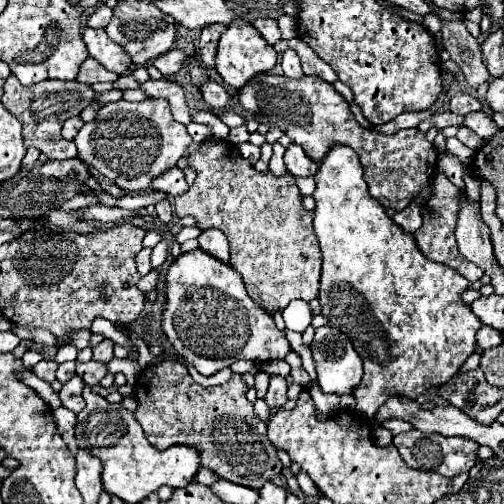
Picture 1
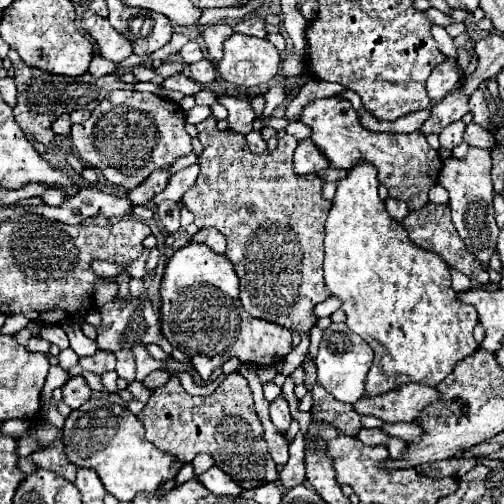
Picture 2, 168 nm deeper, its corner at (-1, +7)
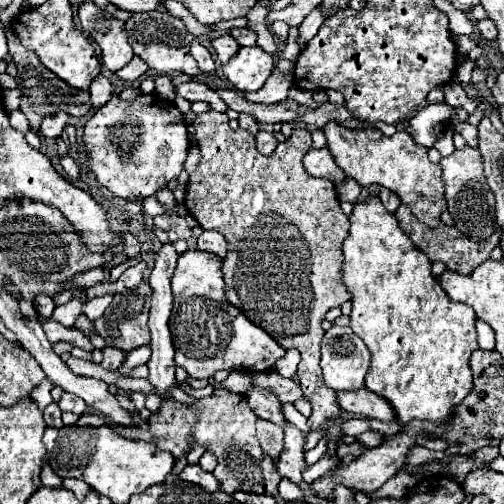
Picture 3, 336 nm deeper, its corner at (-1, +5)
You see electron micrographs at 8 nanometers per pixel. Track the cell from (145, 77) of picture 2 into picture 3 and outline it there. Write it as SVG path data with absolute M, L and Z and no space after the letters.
M158 76L156 78L156 92L164 98L164 100L174 100L174 86L170 82L170 76Z

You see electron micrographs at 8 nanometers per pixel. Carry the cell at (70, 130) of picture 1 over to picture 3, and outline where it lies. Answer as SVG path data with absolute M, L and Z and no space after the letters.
M58 112L54 116L46 116L44 124L40 124L40 134L46 136L46 138L58 138L66 124L68 124L68 114L66 112Z

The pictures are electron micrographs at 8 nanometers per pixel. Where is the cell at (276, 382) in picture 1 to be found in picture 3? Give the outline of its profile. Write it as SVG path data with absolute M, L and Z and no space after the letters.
M284 422L282 428L284 428L284 450L278 458L276 468L282 478L288 478L288 480L300 484L302 472L308 468L308 462L304 458L306 436L290 422Z

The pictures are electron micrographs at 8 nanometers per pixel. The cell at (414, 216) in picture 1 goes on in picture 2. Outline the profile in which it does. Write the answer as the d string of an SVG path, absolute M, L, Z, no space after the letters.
M386 198L386 212L388 212L394 220L402 222L402 218L408 214L408 206L406 206L404 202L396 200L396 198Z

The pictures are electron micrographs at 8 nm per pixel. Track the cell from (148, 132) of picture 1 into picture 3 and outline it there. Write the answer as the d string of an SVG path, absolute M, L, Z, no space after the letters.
M142 94L136 100L120 100L114 96L106 102L84 126L84 150L88 154L88 166L96 174L98 184L108 188L112 194L124 200L140 200L152 196L160 186L166 186L172 178L182 172L182 166L188 156L190 140L184 124L182 112L170 100L162 100L154 94Z

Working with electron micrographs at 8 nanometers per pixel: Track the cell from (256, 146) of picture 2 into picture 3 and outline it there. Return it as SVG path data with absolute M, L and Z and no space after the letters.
M258 132L256 134L256 148L262 154L272 154L276 144L278 144L278 140L276 140L276 136L272 132Z

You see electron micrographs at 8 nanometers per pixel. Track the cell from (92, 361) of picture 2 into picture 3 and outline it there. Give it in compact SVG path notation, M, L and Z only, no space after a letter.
M104 348L102 350L102 354L104 354L104 358L102 358L102 368L106 368L106 370L116 370L120 364L122 364L122 360L124 360L124 352L122 350L116 350L116 348Z

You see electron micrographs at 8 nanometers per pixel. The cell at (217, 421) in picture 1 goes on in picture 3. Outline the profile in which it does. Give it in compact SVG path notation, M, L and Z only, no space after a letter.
M216 388L210 398L200 398L192 406L186 406L186 404L176 402L176 400L162 400L160 410L148 418L148 428L150 428L150 434L152 434L154 442L156 442L156 446L160 450L166 450L166 452L174 454L176 460L180 460L188 452L188 448L194 448L196 444L202 444L202 446L206 446L206 450L214 452L214 456L218 460L218 466L216 466L214 474L220 480L224 492L234 494L234 492L242 490L242 492L278 496L280 474L278 474L272 458L266 456L262 452L260 444L258 444L258 438L256 438L256 422L258 422L258 418L250 410L248 400L246 400L244 394L234 394L234 392L226 390L226 388Z

